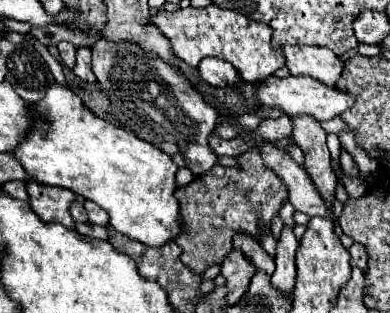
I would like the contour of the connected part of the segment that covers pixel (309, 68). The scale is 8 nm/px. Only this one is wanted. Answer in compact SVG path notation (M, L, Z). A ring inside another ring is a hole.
M286 46L286 66L292 76L312 76L320 82L334 86L340 72L340 58L328 48L320 46Z

